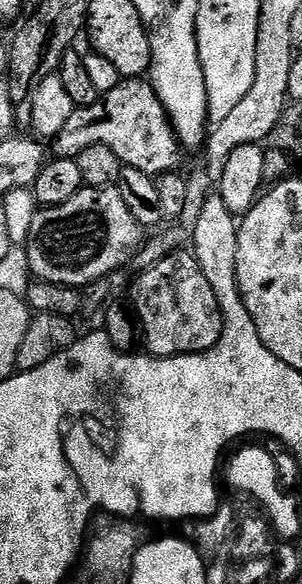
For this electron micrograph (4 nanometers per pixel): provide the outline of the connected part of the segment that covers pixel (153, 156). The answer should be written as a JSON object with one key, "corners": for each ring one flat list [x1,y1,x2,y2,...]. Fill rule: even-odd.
{"corners":[[140,77,125,78,116,88,101,94,100,100,94,105,75,108,70,121,66,121,66,125,62,125,62,129,54,136,54,143,55,154,62,159,75,159,83,151,90,149,90,145,106,145,120,158,123,166,133,167,153,177,175,172,179,168,176,166,180,163,180,151,182,152,182,144,172,129,172,122,164,112,162,101,156,96,151,82]]}

